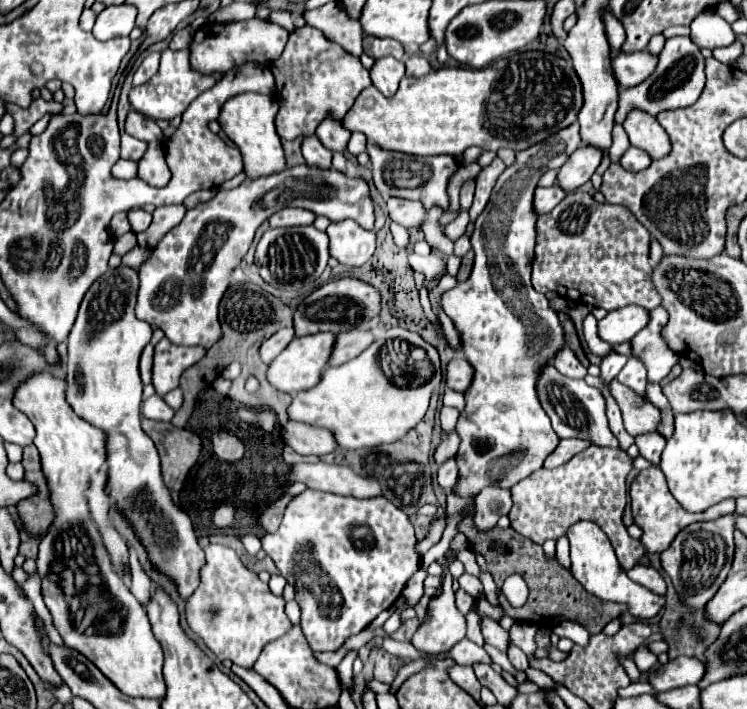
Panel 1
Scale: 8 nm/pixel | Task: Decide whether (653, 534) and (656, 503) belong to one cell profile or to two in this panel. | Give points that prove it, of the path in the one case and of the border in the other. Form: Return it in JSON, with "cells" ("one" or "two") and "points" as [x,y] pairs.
{"cells":"one","points":[[651,512]]}

